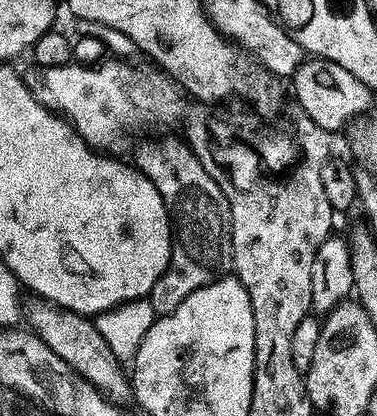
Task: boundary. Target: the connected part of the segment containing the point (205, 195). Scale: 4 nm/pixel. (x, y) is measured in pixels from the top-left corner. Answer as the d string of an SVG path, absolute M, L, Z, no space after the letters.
M186 139L151 140L136 150L133 164L153 182L171 221L171 263L161 278L153 282L149 297L156 317L167 316L189 294L201 290L201 286L209 286L220 275L219 267L229 256L227 199Z

